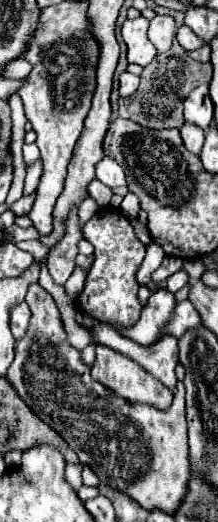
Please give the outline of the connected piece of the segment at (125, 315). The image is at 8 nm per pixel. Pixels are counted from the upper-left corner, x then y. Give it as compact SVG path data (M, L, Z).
M118 209L94 213L94 217L88 223L84 223L82 235L88 243L94 245L94 263L76 305L82 311L96 317L98 321L116 323L120 327L132 327L142 311L136 297L136 271L146 255L146 247L136 239L130 221Z

